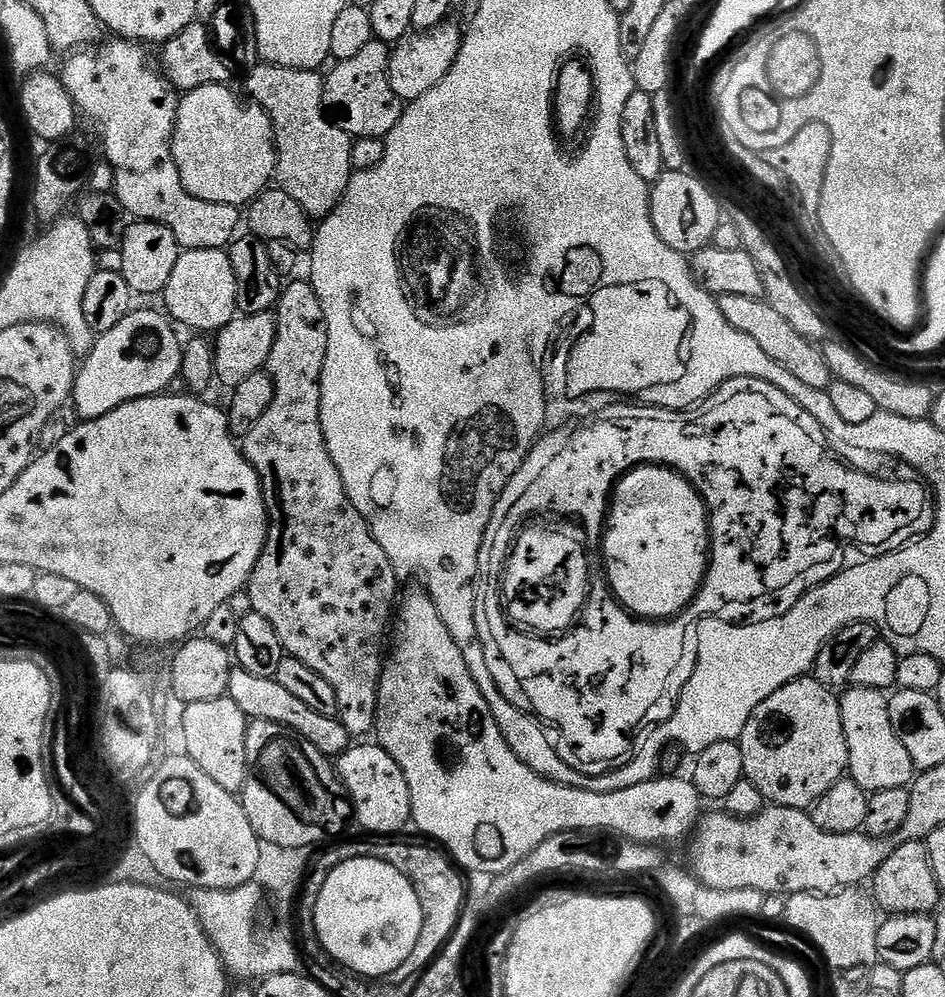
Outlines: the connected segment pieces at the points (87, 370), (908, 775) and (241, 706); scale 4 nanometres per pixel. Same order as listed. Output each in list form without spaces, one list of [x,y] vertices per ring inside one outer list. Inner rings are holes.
[[[139,308],[128,312],[126,318],[122,318],[122,322],[118,322],[118,326],[113,326],[110,330],[99,333],[90,354],[83,357],[76,373],[70,401],[71,407],[76,407],[81,421],[102,418],[102,414],[106,414],[131,400],[167,393],[168,386],[175,380],[177,383],[184,349],[182,340],[176,337],[175,330],[177,331],[177,329],[174,327],[173,321],[163,311],[160,313],[155,312],[152,308]]]
[[[855,686],[849,687],[843,695],[839,701],[842,726],[848,743],[850,779],[858,782],[858,786],[862,786],[862,790],[869,794],[878,790],[908,788],[914,779],[914,769],[910,754],[906,754],[906,746],[902,746],[902,738],[898,738],[890,722],[888,696],[878,690]]]
[[[239,666],[233,667],[227,696],[238,702],[238,710],[242,710],[242,714],[247,716],[249,721],[278,722],[291,728],[293,732],[306,738],[310,746],[318,746],[323,756],[335,758],[348,751],[350,747],[348,731],[340,720],[335,716],[318,714],[318,710],[310,710],[310,706],[304,705],[299,698],[294,698],[294,694],[289,694],[275,678],[258,678],[258,674],[250,674]]]

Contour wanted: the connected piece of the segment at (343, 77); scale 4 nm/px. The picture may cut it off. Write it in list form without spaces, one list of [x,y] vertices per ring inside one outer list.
[[[373,39],[370,46],[364,47],[354,58],[346,58],[335,65],[332,73],[327,73],[324,81],[324,102],[337,126],[347,136],[353,138],[384,138],[387,137],[394,126],[398,126],[400,115],[405,110],[405,105],[396,97],[394,90],[390,90],[390,78],[388,77],[389,45],[384,41]]]

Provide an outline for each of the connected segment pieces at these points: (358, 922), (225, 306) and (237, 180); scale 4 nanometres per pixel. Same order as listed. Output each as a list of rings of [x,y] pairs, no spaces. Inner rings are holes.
[[[372,854],[335,868],[312,909],[312,924],[321,948],[339,967],[341,964],[360,978],[395,974],[414,951],[423,921],[422,902],[418,902],[414,886],[394,866]]]
[[[189,248],[181,251],[170,274],[170,282],[166,282],[164,287],[163,300],[167,315],[177,325],[185,324],[193,328],[196,334],[215,334],[235,320],[238,315],[236,283],[234,266],[227,251],[222,248]]]
[[[211,84],[210,86],[202,86],[195,88],[192,92],[183,93],[179,97],[178,107],[176,110],[176,129],[172,131],[172,153],[176,159],[176,165],[180,171],[182,182],[186,186],[186,190],[190,194],[194,194],[198,198],[202,198],[206,202],[214,202],[215,204],[229,204],[235,208],[247,206],[265,191],[273,183],[276,175],[276,136],[272,133],[272,123],[270,118],[263,110],[254,102],[248,104],[240,104],[240,100],[231,92],[231,87],[223,84]]]

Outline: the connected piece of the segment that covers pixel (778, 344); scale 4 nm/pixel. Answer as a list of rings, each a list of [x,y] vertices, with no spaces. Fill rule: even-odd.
[[[726,294],[719,297],[718,303],[726,322],[730,322],[734,330],[742,330],[742,334],[754,338],[754,342],[758,342],[758,346],[762,346],[762,350],[766,350],[766,354],[778,362],[778,366],[790,370],[790,374],[794,374],[806,386],[814,386],[814,390],[825,390],[832,383],[834,377],[830,366],[826,366],[823,351],[802,334],[798,334],[767,300],[745,298],[743,294]]]

